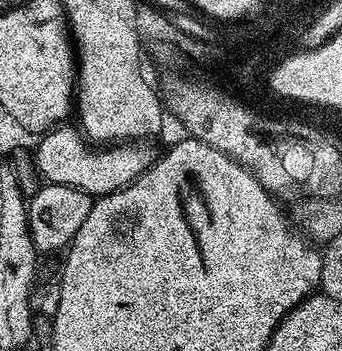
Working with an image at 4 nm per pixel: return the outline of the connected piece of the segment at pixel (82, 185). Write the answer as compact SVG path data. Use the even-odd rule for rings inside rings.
M63 123L39 136L38 150L32 153L32 165L43 178L43 182L52 185L67 185L68 187L76 187L80 191L89 193L91 197L97 199L115 193L133 183L137 177L142 176L156 160L156 153L149 149L146 143L110 143L105 147L95 147L77 128L71 127L69 124Z

